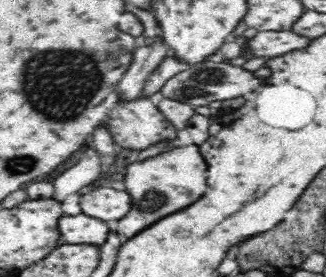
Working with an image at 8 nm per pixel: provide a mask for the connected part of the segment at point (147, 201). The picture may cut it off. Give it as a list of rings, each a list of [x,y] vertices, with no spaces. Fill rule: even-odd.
[[[189,144],[164,150],[157,156],[131,162],[123,169],[125,191],[131,195],[130,212],[121,220],[115,222],[117,234],[131,238],[165,218],[165,216],[184,210],[187,206],[199,200],[207,190],[207,162],[204,161],[199,146]]]

